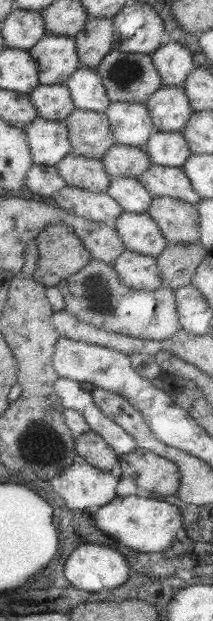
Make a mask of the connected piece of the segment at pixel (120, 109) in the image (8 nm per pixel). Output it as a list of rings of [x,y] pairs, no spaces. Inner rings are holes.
[[[110,102],[102,113],[109,120],[114,142],[142,148],[151,133],[157,131],[144,104]]]

